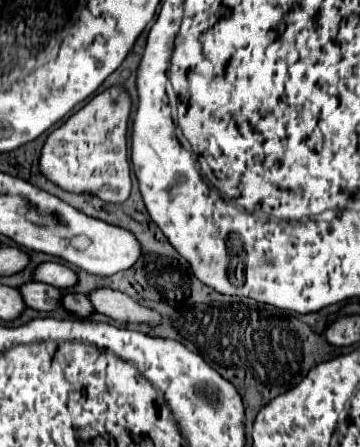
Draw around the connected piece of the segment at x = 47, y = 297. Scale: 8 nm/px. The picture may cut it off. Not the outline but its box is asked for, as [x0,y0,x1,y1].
[17,282,63,312]

